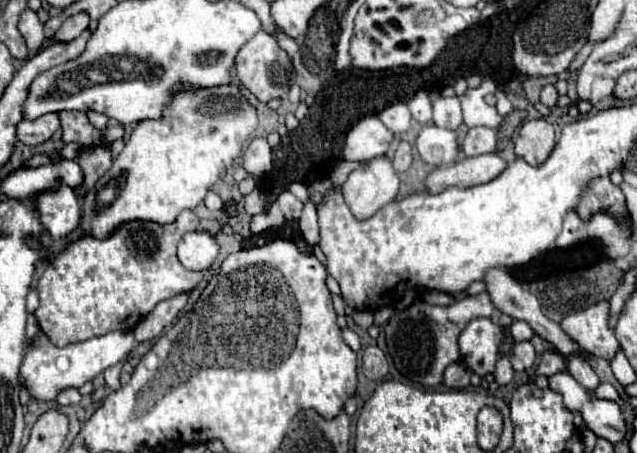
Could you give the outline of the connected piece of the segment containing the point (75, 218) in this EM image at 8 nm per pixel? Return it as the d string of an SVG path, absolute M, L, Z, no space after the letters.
M61 184L57 190L45 190L37 194L37 212L41 218L43 232L47 236L63 238L71 234L81 220L79 200L73 188Z

